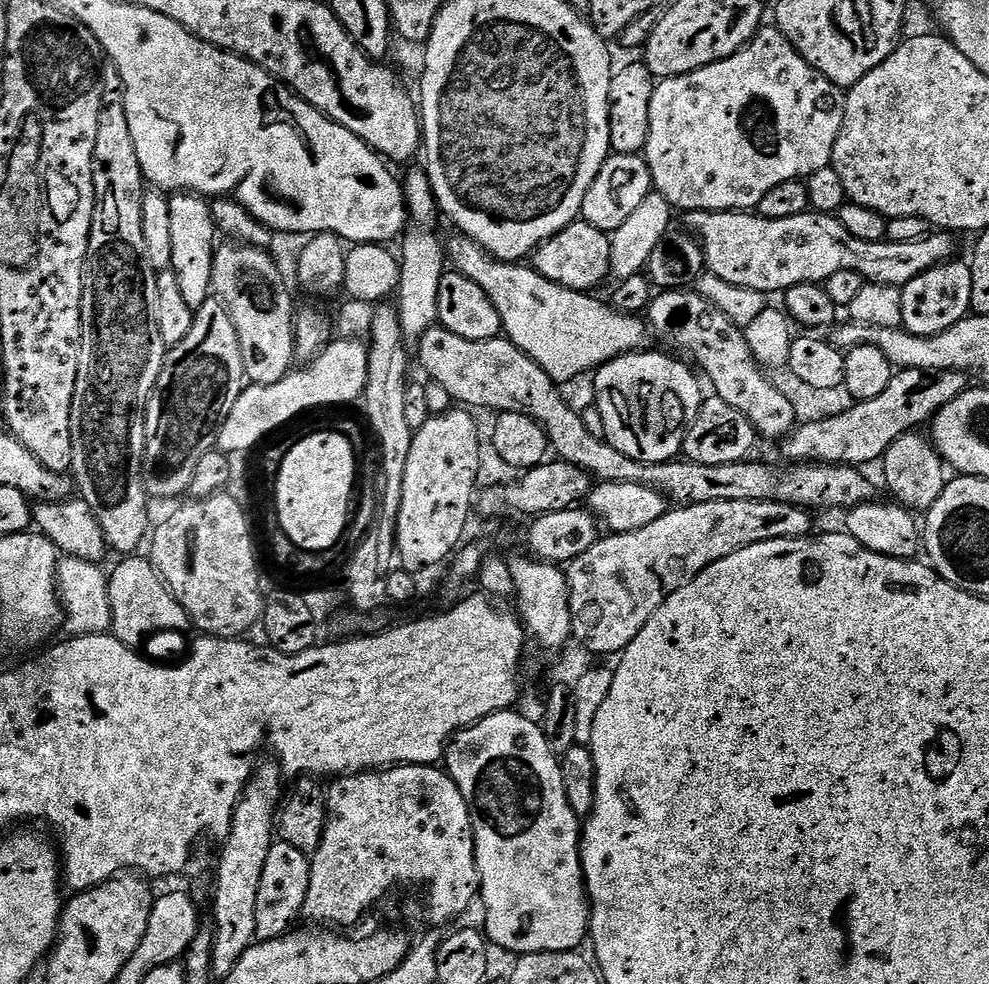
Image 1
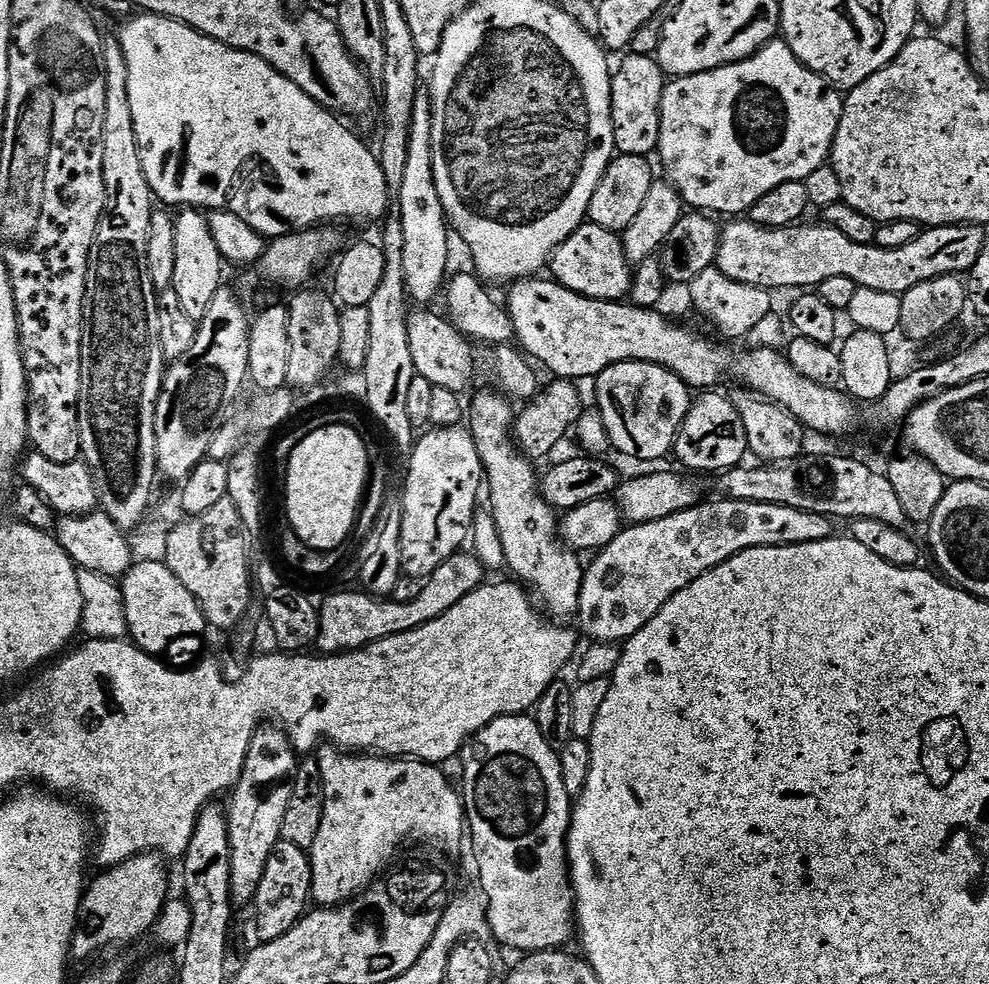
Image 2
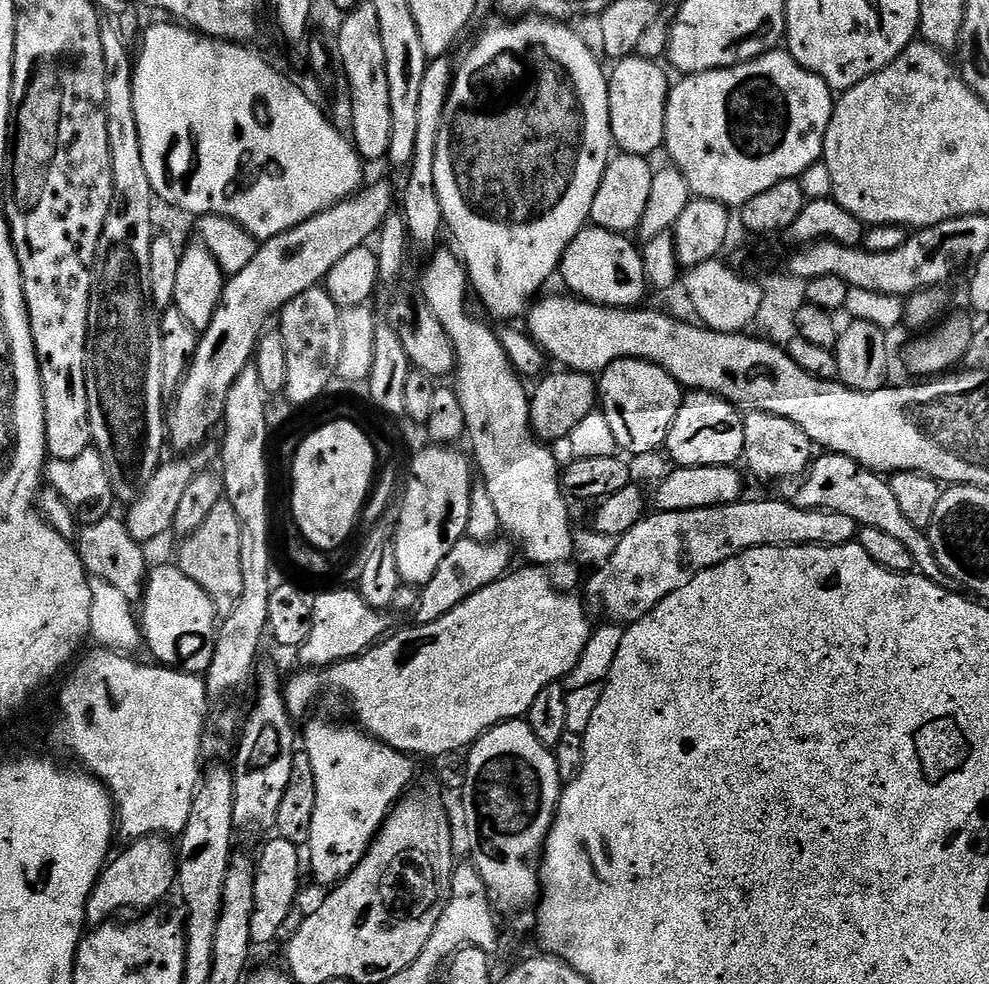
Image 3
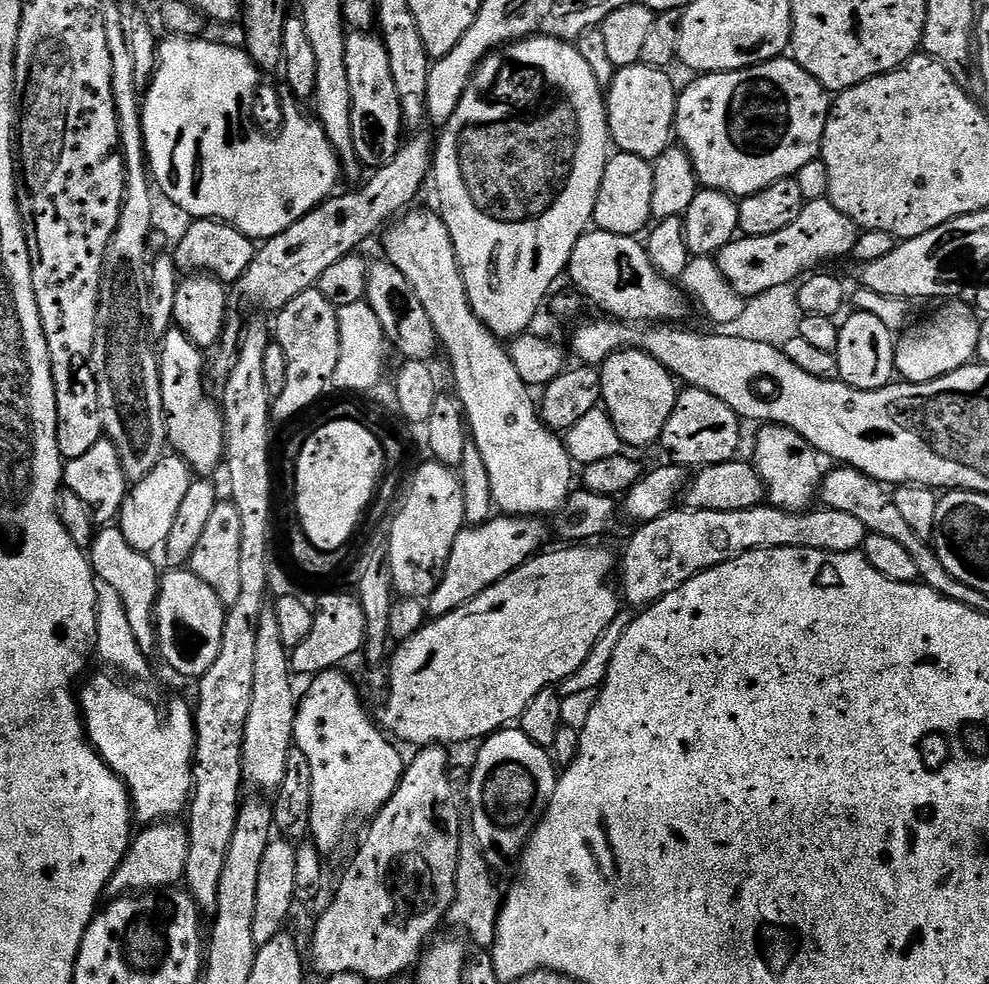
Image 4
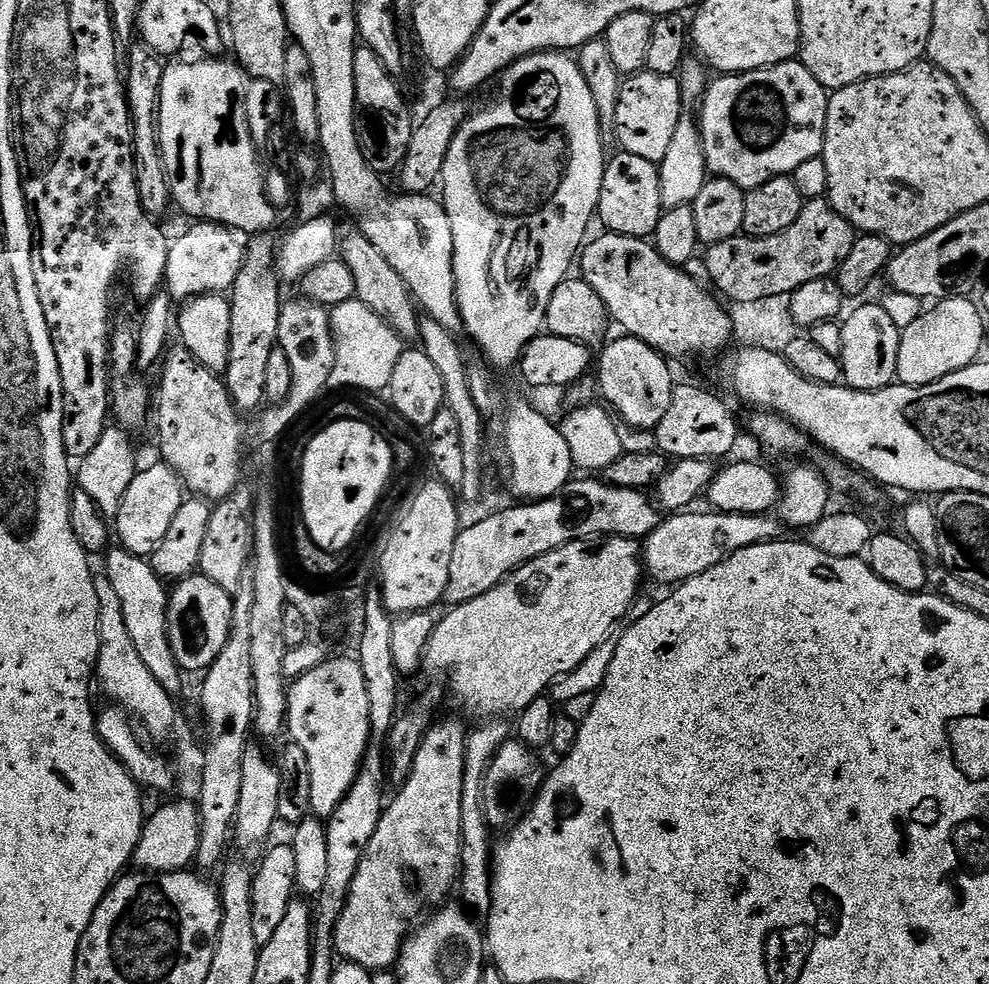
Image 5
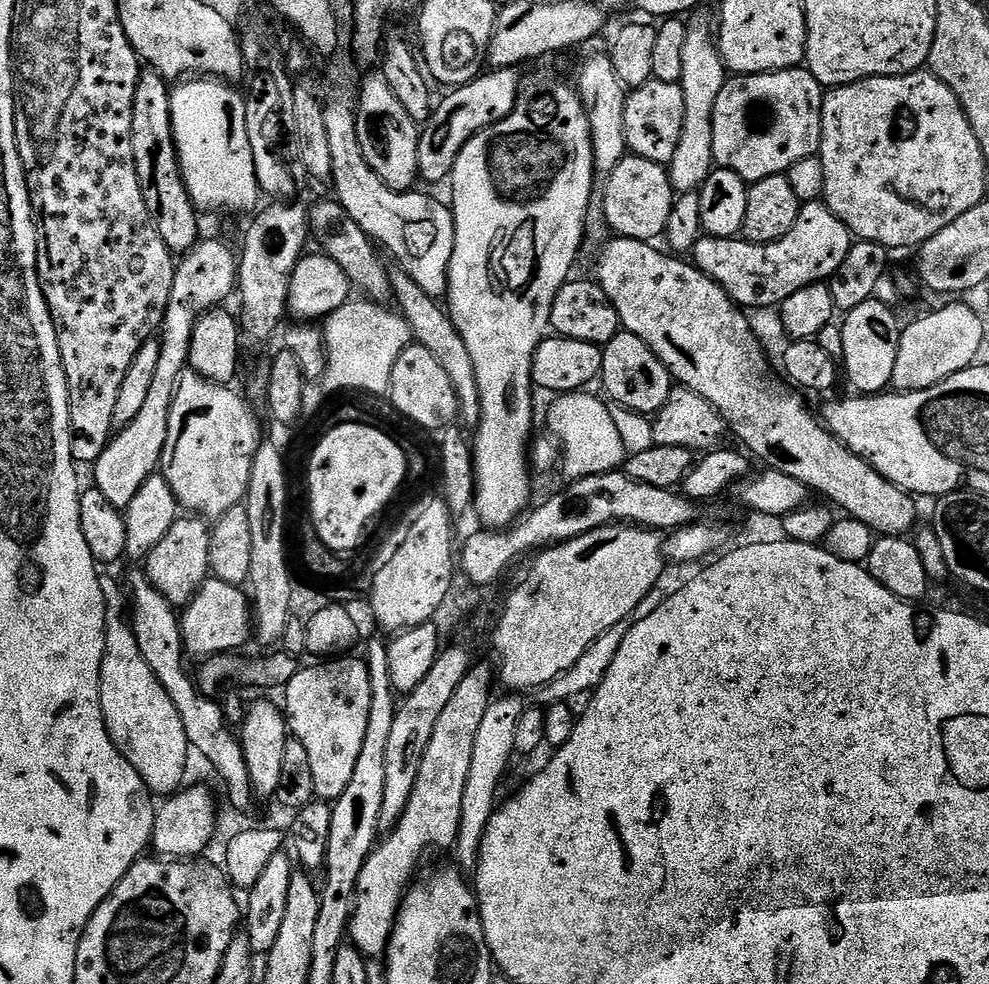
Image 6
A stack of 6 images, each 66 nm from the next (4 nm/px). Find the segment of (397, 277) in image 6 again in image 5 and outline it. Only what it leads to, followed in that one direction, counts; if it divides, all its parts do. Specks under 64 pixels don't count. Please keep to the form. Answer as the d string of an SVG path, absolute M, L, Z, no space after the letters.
M424 318L420 322L420 334L418 344L434 362L438 369L438 375L442 377L444 387L444 407L458 418L458 431L462 437L462 482L458 489L458 496L461 501L472 504L484 492L484 420L485 417L474 406L474 394L470 394L470 378L468 370L469 361L464 361L464 352L460 349L457 333L446 330L446 326L440 326L438 322Z

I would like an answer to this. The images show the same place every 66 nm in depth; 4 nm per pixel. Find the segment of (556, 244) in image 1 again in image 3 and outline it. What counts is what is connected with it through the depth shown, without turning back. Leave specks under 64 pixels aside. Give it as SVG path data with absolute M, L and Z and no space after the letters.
M585 226L583 230L570 242L566 254L562 258L558 269L559 279L564 279L564 284L573 297L587 300L590 304L605 304L607 308L634 308L645 303L644 295L650 292L644 257L641 249L631 244L627 235L611 232L605 228Z

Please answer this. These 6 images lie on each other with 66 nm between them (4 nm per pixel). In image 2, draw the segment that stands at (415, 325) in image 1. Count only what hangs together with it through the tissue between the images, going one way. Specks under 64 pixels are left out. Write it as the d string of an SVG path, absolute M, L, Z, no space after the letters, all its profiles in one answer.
M420 91L414 98L414 114L412 115L412 125L410 126L410 150L406 154L406 171L404 177L402 178L402 190L400 191L398 197L398 211L401 214L402 228L404 233L404 257L403 257L403 267L404 267L404 278L406 286L407 297L414 303L414 301L420 303L417 305L428 306L438 294L441 293L443 286L445 285L448 273L446 270L448 268L448 260L450 258L450 246L448 244L448 236L450 237L450 226L447 222L447 216L444 213L444 207L442 206L442 198L438 198L438 186L434 182L434 150L432 149L432 100L428 96L427 91Z

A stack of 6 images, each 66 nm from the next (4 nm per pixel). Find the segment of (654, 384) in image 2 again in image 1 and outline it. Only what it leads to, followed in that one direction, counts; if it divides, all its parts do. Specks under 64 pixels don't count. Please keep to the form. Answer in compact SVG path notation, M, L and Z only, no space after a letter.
M652 351L629 352L627 356L620 356L617 360L604 364L594 376L596 379L594 406L602 414L603 439L612 444L614 450L626 454L626 458L634 458L643 464L661 464L667 460L675 460L683 453L687 427L694 422L694 418L698 418L702 403L700 384L696 381L697 373L675 355L663 356L660 352Z

